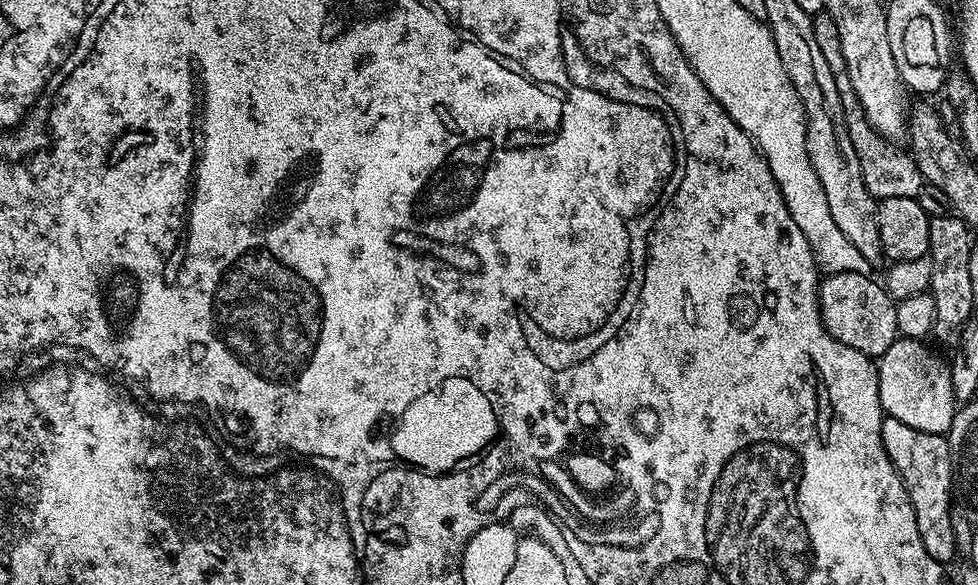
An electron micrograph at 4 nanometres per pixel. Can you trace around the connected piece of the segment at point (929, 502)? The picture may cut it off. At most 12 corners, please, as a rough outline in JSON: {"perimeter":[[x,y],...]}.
{"perimeter":[[885,415],[882,446],[926,554],[956,556],[947,435]]}

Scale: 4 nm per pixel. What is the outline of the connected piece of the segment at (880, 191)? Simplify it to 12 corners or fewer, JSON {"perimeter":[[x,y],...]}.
{"perimeter":[[826,11],[812,17],[846,130],[877,201],[919,197],[916,161],[870,126]]}

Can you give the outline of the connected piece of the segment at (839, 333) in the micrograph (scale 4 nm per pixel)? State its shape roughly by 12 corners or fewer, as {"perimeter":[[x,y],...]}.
{"perimeter":[[869,274],[820,282],[835,340],[879,358],[898,337],[897,301]]}

